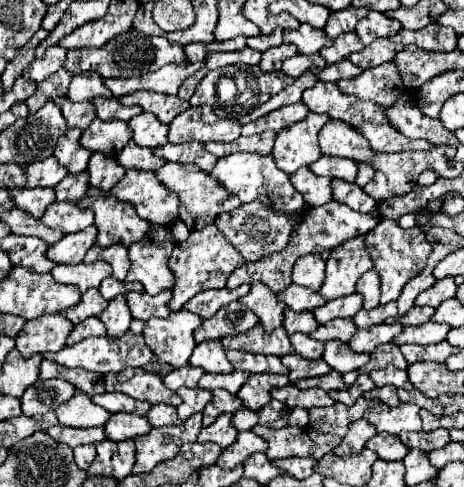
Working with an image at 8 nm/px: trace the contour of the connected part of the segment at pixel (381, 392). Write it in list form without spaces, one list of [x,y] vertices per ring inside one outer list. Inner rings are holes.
[[[385,385],[385,387],[375,387],[371,389],[369,393],[365,393],[367,399],[381,399],[383,403],[387,403],[389,407],[395,407],[399,405],[399,397],[397,397],[397,387],[391,387],[391,385]]]

